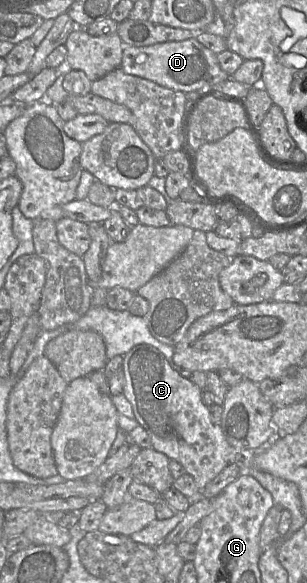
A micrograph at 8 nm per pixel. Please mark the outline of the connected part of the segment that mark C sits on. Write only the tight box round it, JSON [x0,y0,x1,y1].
[123,344,239,492]

